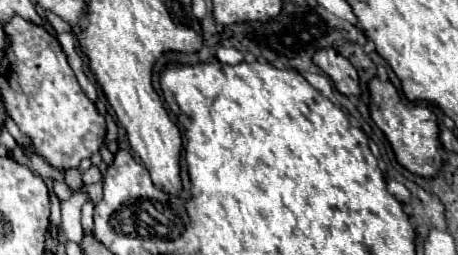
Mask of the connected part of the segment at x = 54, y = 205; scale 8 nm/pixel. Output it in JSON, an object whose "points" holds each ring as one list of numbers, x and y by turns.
{"points":[[51,193,51,225,55,227,55,233,57,233,61,225,61,203,53,193]]}

